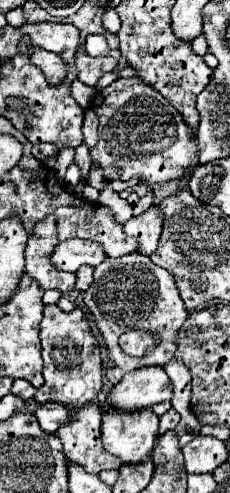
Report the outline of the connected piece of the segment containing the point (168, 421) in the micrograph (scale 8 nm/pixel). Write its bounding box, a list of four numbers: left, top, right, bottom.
[160,409,180,435]

